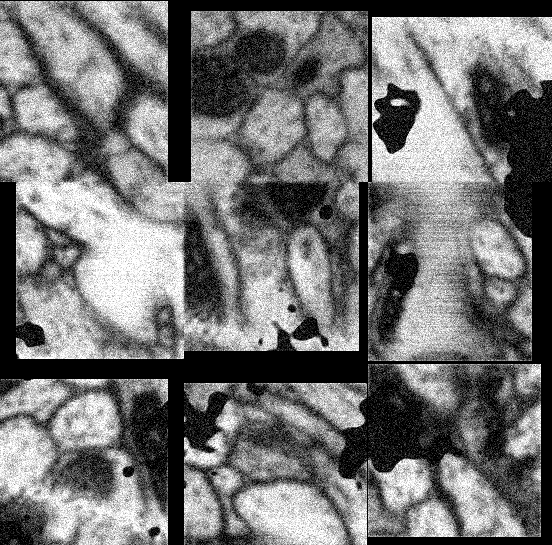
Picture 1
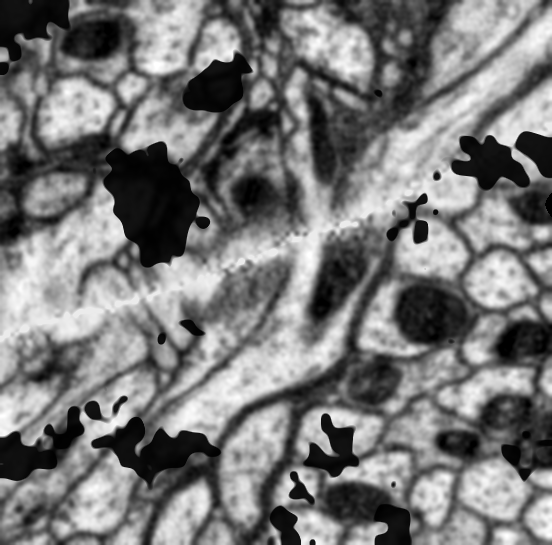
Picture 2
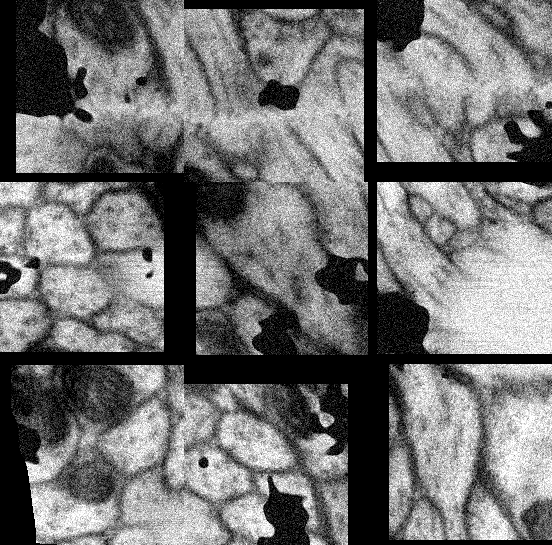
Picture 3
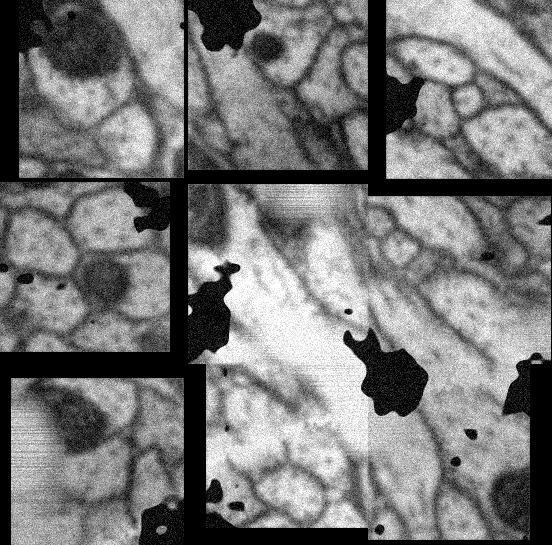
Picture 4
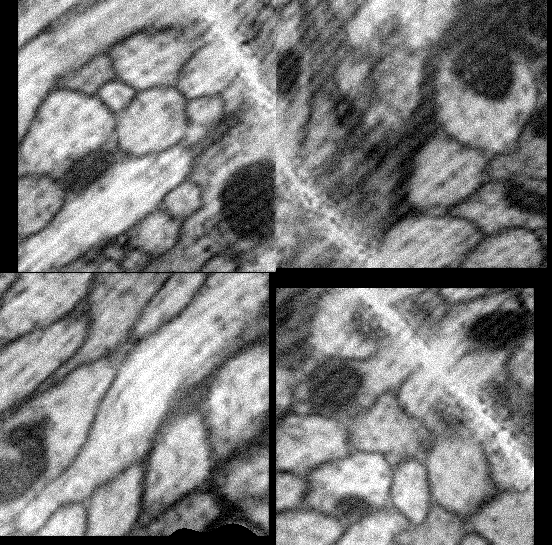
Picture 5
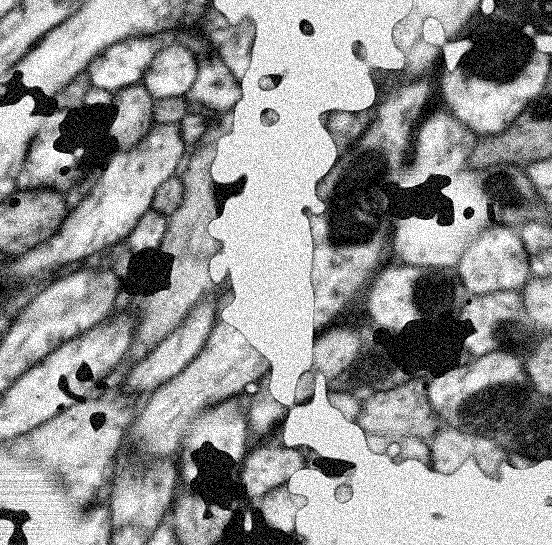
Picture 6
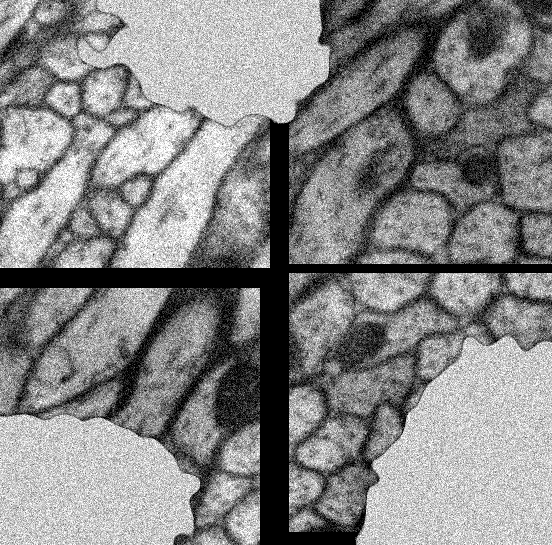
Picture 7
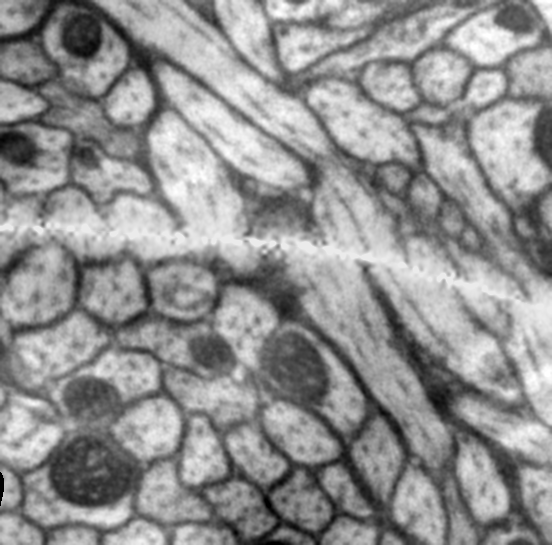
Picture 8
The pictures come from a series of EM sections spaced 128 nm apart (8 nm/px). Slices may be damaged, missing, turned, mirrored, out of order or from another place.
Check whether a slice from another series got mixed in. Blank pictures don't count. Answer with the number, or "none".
none

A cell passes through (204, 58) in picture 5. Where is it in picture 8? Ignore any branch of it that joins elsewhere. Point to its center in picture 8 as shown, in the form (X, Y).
(389, 81)

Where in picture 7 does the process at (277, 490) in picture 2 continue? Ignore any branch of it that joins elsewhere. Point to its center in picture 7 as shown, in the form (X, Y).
(221, 492)

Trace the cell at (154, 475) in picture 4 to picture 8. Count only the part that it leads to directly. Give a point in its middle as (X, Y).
(206, 460)

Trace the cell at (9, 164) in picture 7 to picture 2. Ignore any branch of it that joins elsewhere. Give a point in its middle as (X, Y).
(75, 111)

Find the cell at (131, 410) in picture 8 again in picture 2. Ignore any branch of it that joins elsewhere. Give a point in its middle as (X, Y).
(490, 486)

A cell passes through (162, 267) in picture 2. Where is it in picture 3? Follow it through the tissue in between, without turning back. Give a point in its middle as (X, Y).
(439, 229)

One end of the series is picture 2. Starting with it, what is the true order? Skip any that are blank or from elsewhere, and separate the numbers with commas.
2, 1, 5, 6, 4, 3, 7, 8

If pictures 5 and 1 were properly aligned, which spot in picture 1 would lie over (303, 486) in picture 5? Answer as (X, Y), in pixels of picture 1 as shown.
(25, 102)

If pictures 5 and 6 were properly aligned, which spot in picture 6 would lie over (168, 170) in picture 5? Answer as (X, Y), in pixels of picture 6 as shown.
(158, 167)

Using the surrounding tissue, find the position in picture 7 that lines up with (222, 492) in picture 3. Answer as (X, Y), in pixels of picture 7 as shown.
(330, 467)

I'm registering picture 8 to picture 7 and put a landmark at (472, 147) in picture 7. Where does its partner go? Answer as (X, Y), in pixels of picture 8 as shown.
(86, 142)

